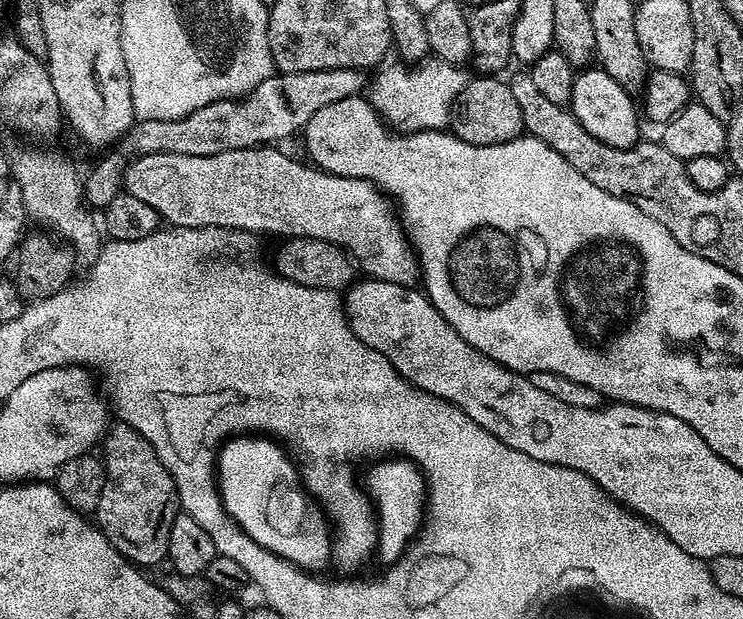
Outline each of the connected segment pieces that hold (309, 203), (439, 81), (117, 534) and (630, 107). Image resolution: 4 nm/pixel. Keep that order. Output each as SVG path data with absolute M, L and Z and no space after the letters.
M259 146L253 148L226 150L225 153L210 154L208 157L186 157L185 154L172 153L154 153L149 156L137 155L125 167L123 187L130 194L134 194L134 198L142 198L142 202L146 202L149 206L154 206L154 210L158 210L161 221L165 225L173 228L235 228L238 232L251 232L253 234L261 234L265 232L268 236L280 236L279 238L314 238L315 240L325 240L331 244L336 244L339 248L343 248L349 257L358 265L365 277L381 280L382 282L394 282L405 286L412 286L420 280L420 266L416 259L416 253L413 252L411 243L405 233L404 226L400 222L397 209L394 207L393 201L385 196L379 188L370 180L362 178L350 178L349 176L335 176L329 172L323 172L311 163L305 162L303 159L295 160L292 156L287 156L284 152L279 152L276 146Z
M431 54L413 64L395 63L385 63L373 80L371 77L366 92L381 120L398 132L439 132L447 129L452 118L452 107L469 82L469 73L464 73L463 67L448 64Z
M113 423L102 441L103 448L102 472L106 479L96 500L95 523L129 564L163 565L168 555L170 526L174 526L180 503L174 478L170 478L158 454L154 454L154 446L128 424Z
M589 66L577 71L570 110L578 118L578 122L586 126L586 131L598 138L601 146L632 148L641 139L641 117L638 115L637 101L635 104L632 100L635 100L633 93L618 86L618 82L614 82L614 78L610 78L610 74L606 74L603 68Z

